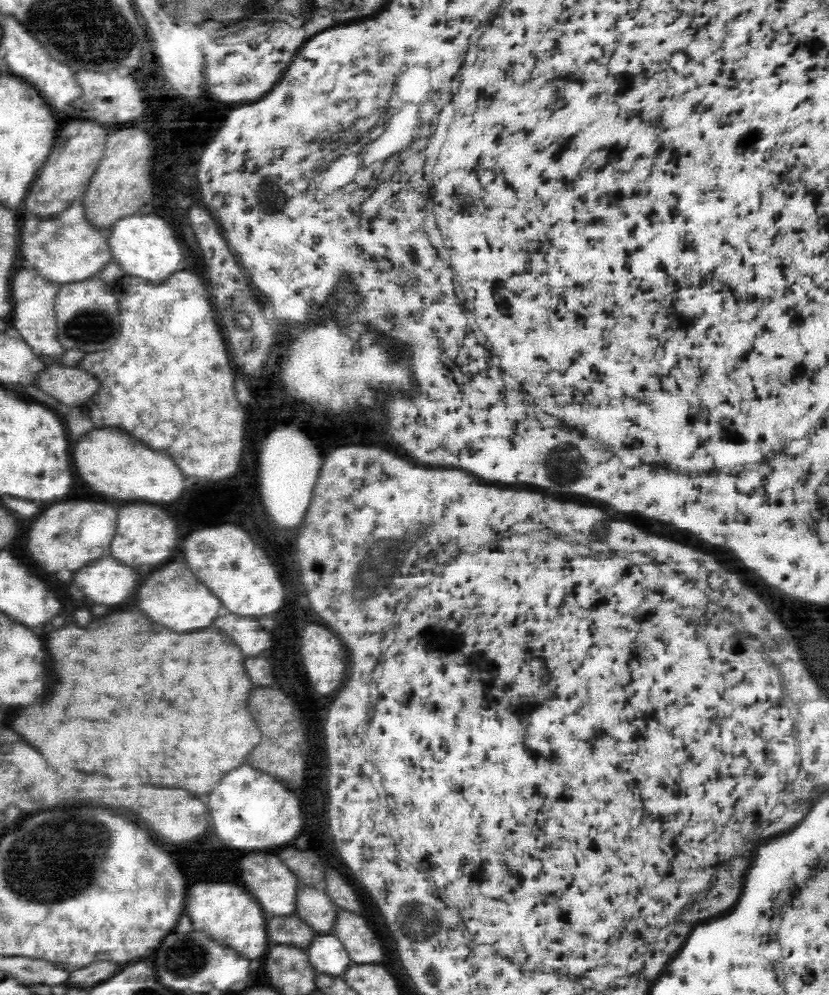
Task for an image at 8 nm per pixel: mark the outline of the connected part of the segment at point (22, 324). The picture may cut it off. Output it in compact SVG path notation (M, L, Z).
M34 268L18 270L10 282L11 300L14 301L14 312L11 316L11 325L26 341L32 352L38 357L46 355L49 362L57 362L65 348L57 341L57 324L54 310L56 295L61 285L47 281Z

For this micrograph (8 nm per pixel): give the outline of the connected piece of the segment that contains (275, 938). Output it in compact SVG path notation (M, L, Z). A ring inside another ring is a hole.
M295 914L288 916L271 916L266 923L267 939L271 945L287 944L307 949L311 940L317 935Z

